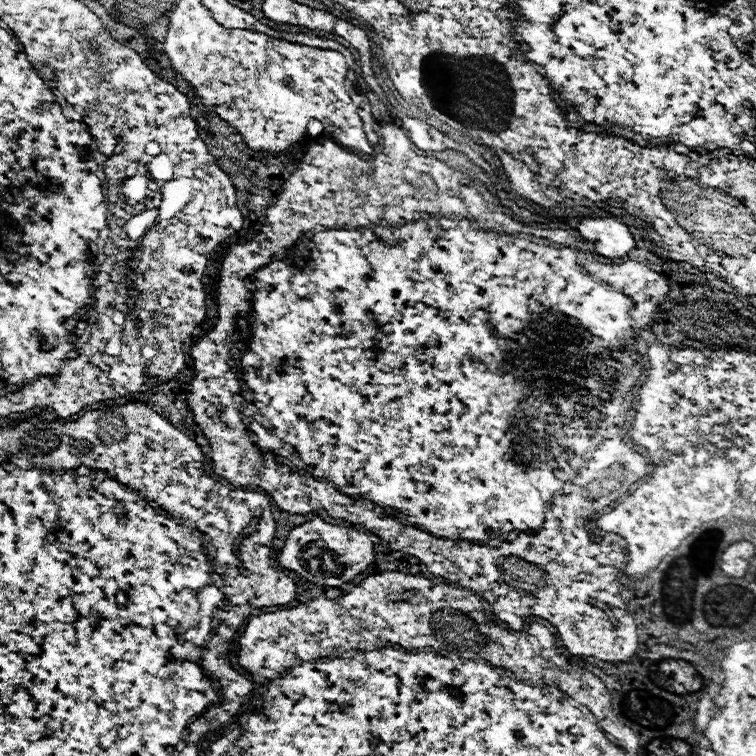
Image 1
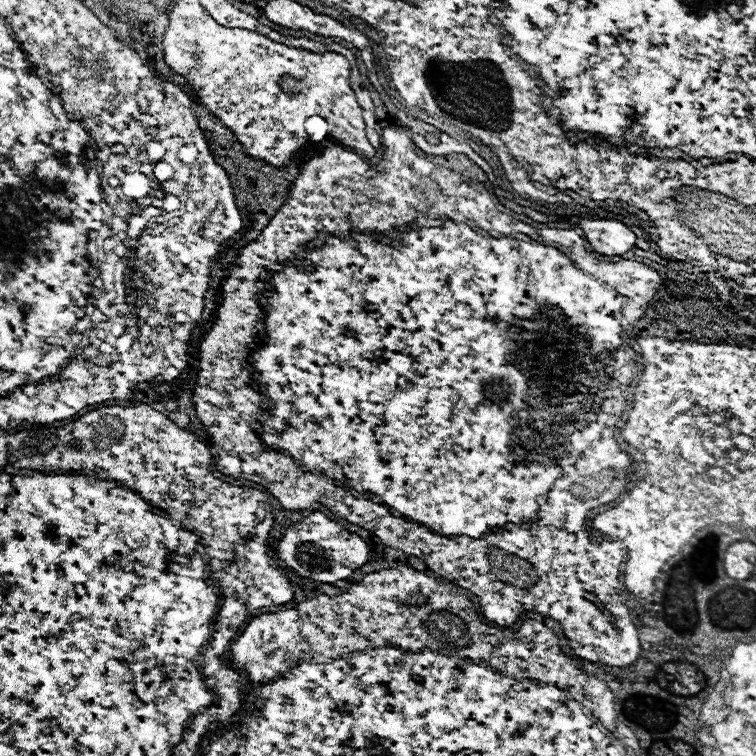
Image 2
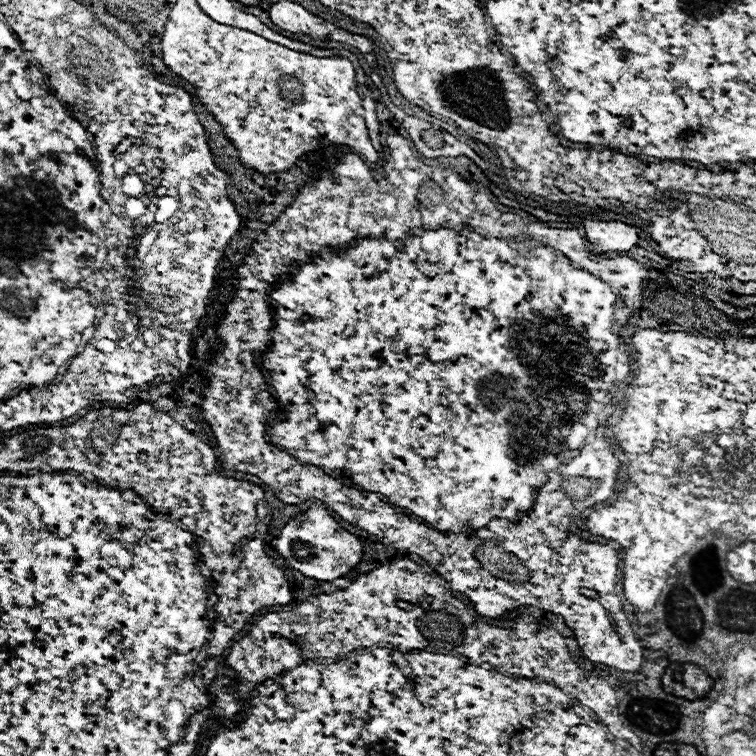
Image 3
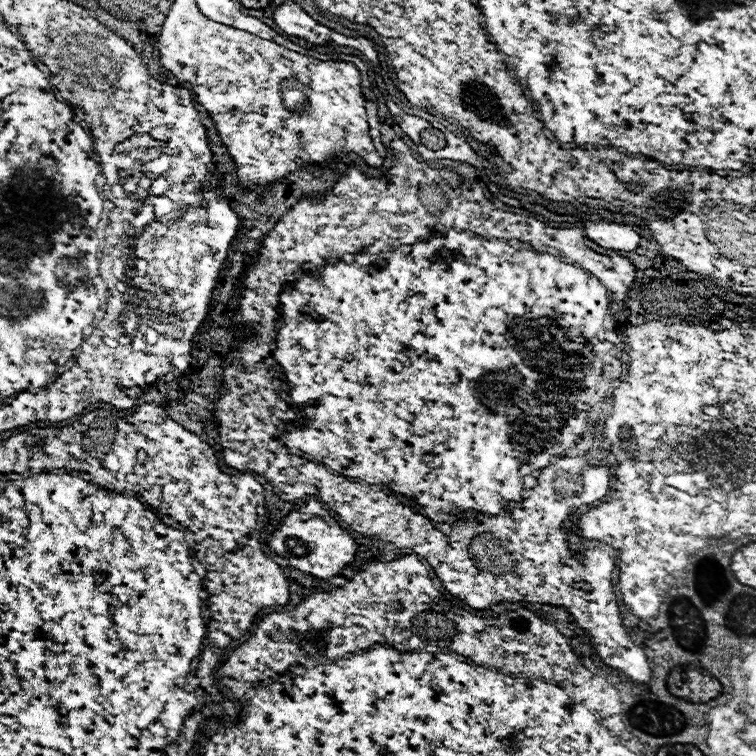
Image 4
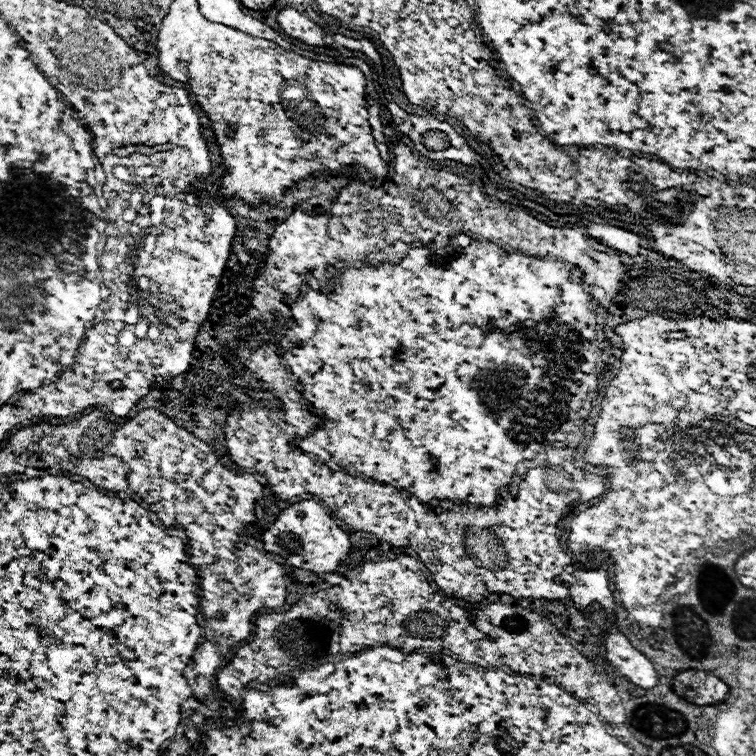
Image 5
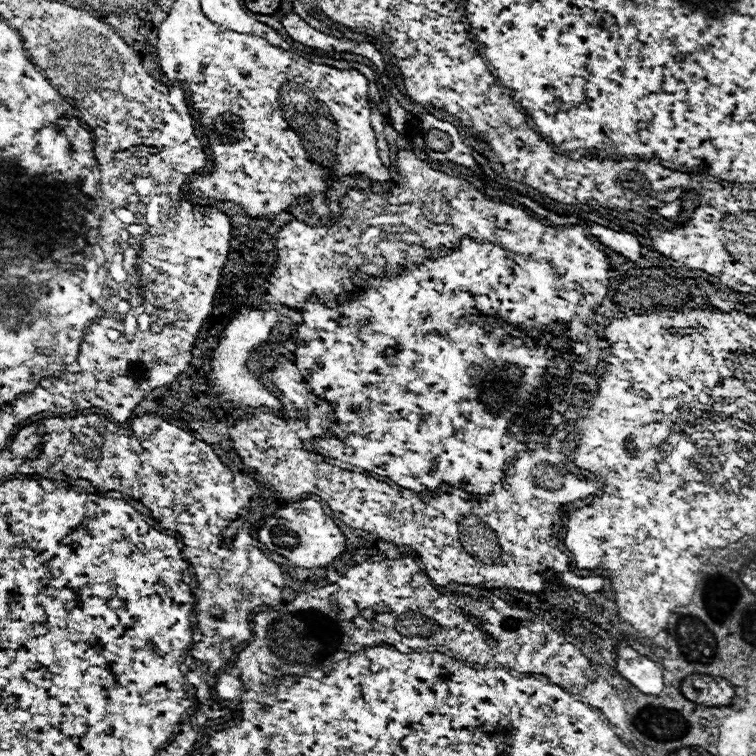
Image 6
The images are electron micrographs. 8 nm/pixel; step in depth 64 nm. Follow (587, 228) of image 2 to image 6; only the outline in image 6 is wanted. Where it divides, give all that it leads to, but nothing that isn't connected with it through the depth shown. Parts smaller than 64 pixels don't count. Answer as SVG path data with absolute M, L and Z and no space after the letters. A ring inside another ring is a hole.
M590 224L588 226L588 232L598 240L602 242L604 246L608 246L610 250L622 254L624 258L636 262L642 254L640 254L640 242L634 234L628 234L628 232L616 232L612 228L606 228L606 226L600 226L600 224Z

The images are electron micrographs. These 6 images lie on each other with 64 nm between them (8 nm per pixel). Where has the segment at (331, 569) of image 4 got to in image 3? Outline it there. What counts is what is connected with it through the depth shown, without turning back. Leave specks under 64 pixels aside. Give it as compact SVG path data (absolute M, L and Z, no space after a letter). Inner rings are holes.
M320 506L308 508L304 514L292 518L272 542L276 552L288 560L290 568L302 572L306 578L332 582L346 576L362 560L362 542L340 528L340 524Z

